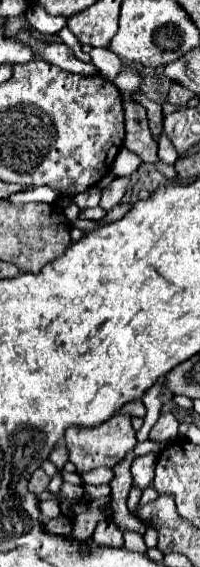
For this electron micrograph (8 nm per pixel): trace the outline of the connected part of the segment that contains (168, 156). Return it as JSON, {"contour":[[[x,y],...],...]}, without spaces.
{"contour":[[[161,131],[161,135],[157,137],[157,143],[159,143],[159,157],[161,157],[165,163],[173,163],[177,151],[173,151],[173,143],[169,143],[165,131]]]}

